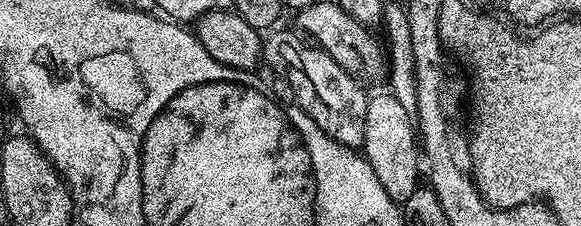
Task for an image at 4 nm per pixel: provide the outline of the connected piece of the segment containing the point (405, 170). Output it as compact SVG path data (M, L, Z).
M390 91L379 93L368 100L363 116L361 152L369 167L373 167L373 175L377 175L381 187L385 187L385 195L389 195L389 199L396 203L405 202L415 189L420 188L421 145L417 140L417 125L413 114L405 111Z

